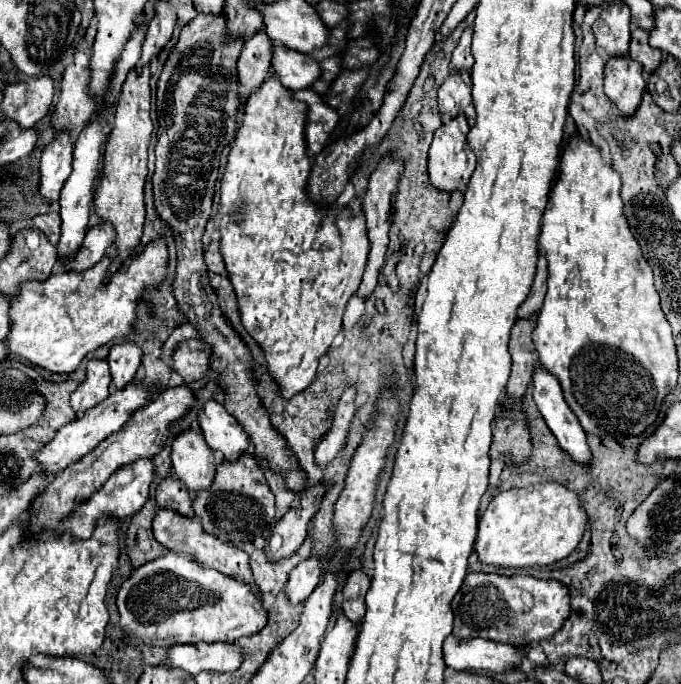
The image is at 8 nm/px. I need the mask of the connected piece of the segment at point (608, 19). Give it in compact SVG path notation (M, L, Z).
M620 2L608 6L602 16L594 22L592 32L596 46L602 48L608 56L626 56L630 44L630 10Z

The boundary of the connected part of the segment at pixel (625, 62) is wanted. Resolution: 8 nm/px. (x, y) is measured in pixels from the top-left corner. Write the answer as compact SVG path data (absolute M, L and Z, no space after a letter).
M608 58L604 90L624 118L634 116L646 90L642 66L632 58Z

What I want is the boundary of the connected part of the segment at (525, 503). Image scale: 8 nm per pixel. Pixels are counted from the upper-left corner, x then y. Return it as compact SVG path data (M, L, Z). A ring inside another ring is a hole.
M540 482L528 488L500 492L486 508L480 526L476 554L480 562L504 568L546 566L568 558L586 530L586 510L576 492L564 484Z

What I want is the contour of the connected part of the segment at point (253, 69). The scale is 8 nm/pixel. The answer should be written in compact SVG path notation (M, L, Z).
M262 30L246 42L238 58L238 98L244 102L264 80L270 78L270 38Z

